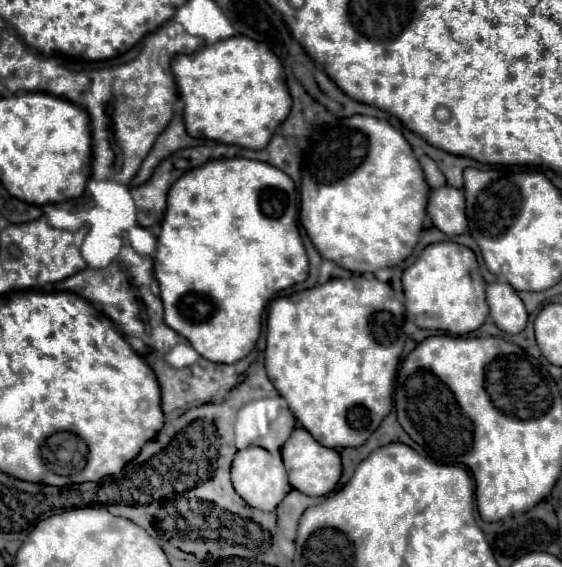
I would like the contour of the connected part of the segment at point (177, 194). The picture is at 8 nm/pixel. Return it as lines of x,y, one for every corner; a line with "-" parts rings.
248,158
208,160
206,166
182,174
168,194
154,274
160,284
166,324
188,338
202,358
222,364
246,358
256,346
262,314
272,296
304,282
308,276
308,256
298,230
298,200
292,178
272,164

